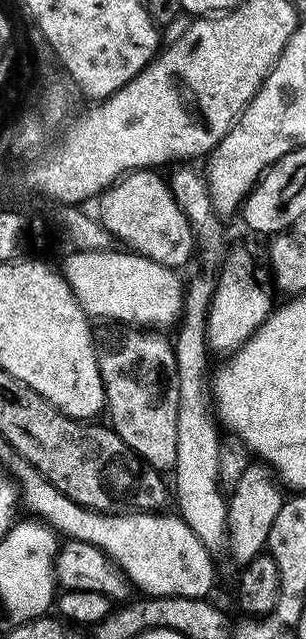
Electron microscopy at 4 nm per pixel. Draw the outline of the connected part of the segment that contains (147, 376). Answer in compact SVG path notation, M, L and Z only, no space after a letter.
M114 327L106 338L97 342L98 366L100 367L100 379L104 383L104 391L106 392L106 408L105 412L110 413L108 424L120 435L120 439L124 439L124 443L128 443L128 447L132 447L132 451L136 451L136 455L140 455L143 461L151 469L159 471L170 471L176 463L177 449L177 361L174 354L174 346L169 336L163 335L158 331L147 331L141 327Z

